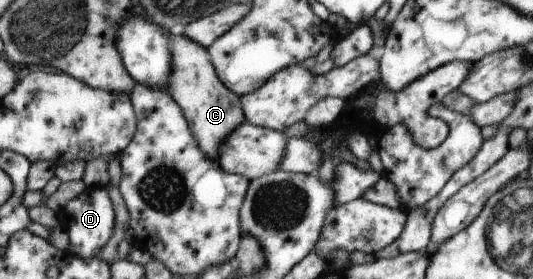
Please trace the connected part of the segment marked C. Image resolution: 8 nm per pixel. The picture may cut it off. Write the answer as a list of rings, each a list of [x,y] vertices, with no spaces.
[[[178,29],[170,31],[170,52],[173,58],[172,67],[177,67],[175,89],[169,89],[169,95],[179,101],[179,109],[186,117],[190,129],[195,129],[195,139],[198,147],[207,153],[207,157],[215,160],[219,157],[217,149],[223,139],[232,133],[243,121],[242,107],[239,107],[237,97],[222,84],[210,61],[209,50],[199,43],[183,37]]]

